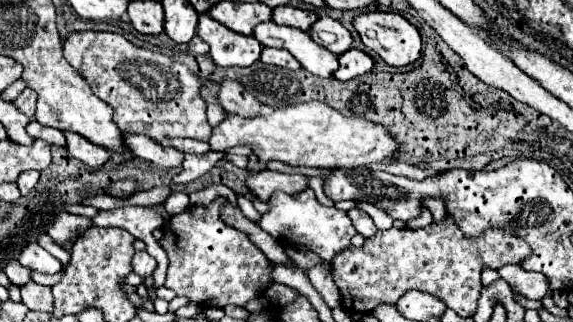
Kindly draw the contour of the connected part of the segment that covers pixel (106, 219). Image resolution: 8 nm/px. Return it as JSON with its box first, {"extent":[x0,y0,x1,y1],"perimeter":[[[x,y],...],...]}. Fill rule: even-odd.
{"extent":[94,204,168,300],"perimeter":[[[162,204],[150,206],[150,208],[142,208],[142,206],[126,206],[126,208],[116,208],[110,212],[98,212],[98,216],[94,218],[96,226],[116,226],[116,228],[124,228],[130,234],[134,234],[136,238],[146,242],[146,252],[152,254],[152,258],[156,258],[158,262],[158,270],[152,274],[154,284],[152,288],[148,288],[148,296],[150,300],[156,300],[158,294],[156,290],[160,286],[164,286],[166,280],[166,268],[168,268],[168,258],[164,254],[164,250],[160,248],[160,244],[156,242],[156,238],[152,236],[154,228],[162,228],[164,222],[168,220],[168,212],[164,210]]]}

